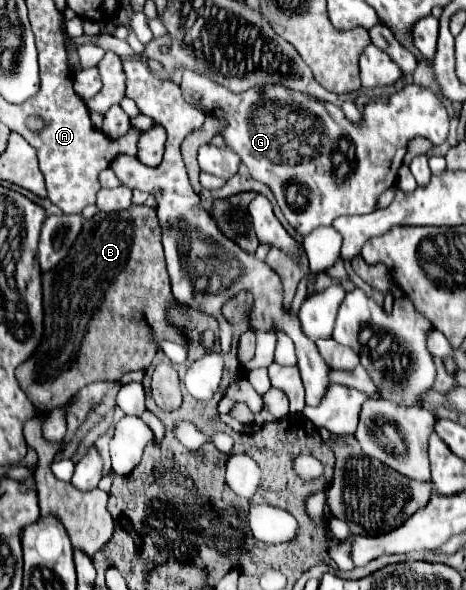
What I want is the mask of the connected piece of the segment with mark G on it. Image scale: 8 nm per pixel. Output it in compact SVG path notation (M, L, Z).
M183 72L181 90L189 104L225 122L221 130L225 146L239 154L255 180L265 182L273 190L285 218L301 234L309 234L319 226L331 226L343 214L369 214L377 210L379 196L397 180L407 144L422 136L433 145L441 145L449 132L444 105L429 88L416 84L403 87L387 104L367 104L361 126L353 126L339 106L321 102L309 94L297 94L297 90L285 90L285 86L263 86L261 90L245 90L237 96L229 94L229 100L205 100L205 86L199 84L199 74Z

